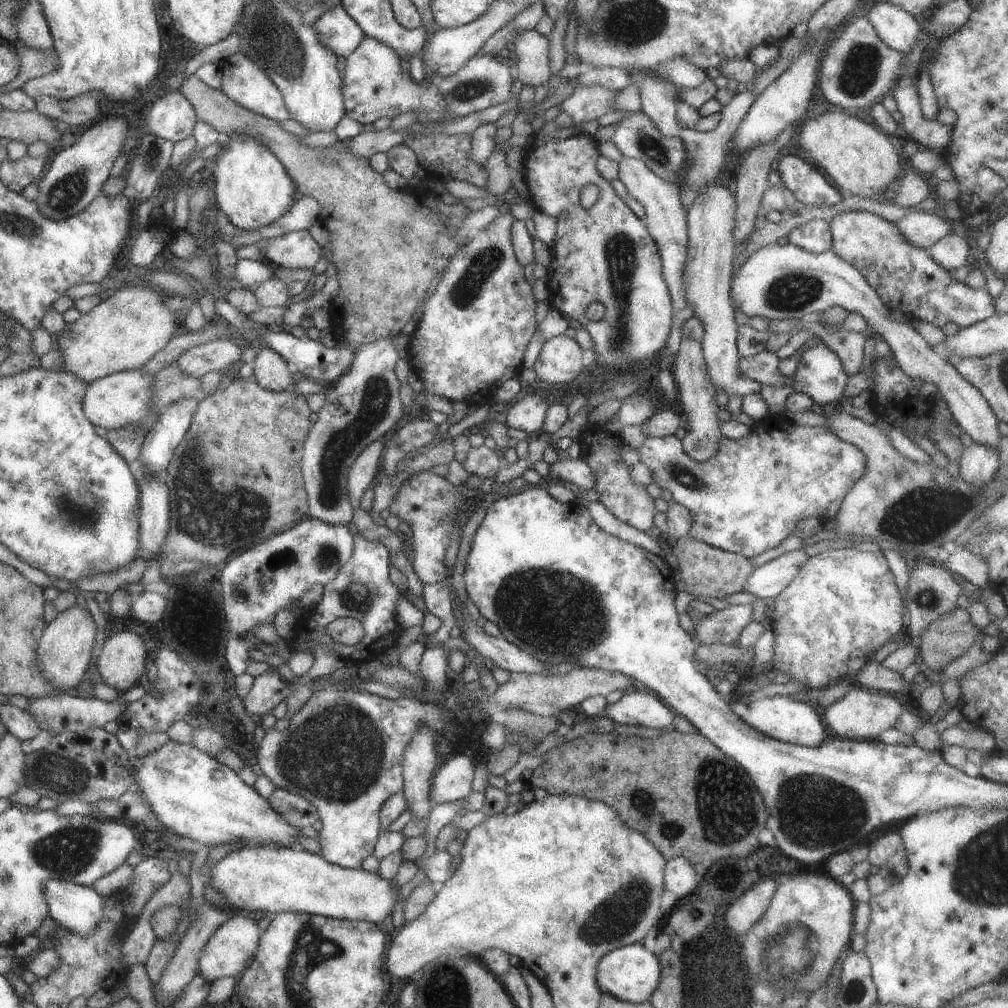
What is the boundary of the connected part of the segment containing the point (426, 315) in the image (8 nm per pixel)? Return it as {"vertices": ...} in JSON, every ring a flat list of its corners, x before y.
{"vertices":[[504,208,501,209,499,216,495,220,491,220,485,228,474,231,466,244,459,247,459,250,455,252,451,260,446,264,442,277,439,279,435,286,433,293,424,300,419,308,420,316,416,320,414,330,409,336,409,341,406,348,406,354,408,364,411,370,421,380,423,391,433,396,439,396,447,399,449,402,460,402,464,405,483,405,491,400,491,396,494,396,495,390,503,384,506,380,514,378,521,370,521,359,523,358,523,352,531,336,533,336,536,322,534,317,534,308,536,299,533,297,533,288,525,280,523,276,523,269,519,266,512,246,511,246,511,224,513,224,514,218]]}

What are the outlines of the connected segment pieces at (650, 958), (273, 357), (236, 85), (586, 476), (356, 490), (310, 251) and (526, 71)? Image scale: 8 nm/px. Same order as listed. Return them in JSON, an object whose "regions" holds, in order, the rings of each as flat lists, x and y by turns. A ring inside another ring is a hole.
{"regions":[[[633,943,608,952,595,966,595,984,600,994,609,994,617,1000,630,1003,645,1002,651,992,657,988,661,967,658,958,655,958,642,943]],[[261,348,251,363,252,378,268,391,279,392,291,387,297,377,287,371,285,360,270,348]],[[236,52,224,58,219,63,221,71,221,80,219,90,245,110,250,110,254,114,276,120,287,120,289,114,283,106,283,99,279,89,267,78,267,74,253,64,249,58,245,58,241,52]],[[560,454,556,462,549,464,548,479,554,483,569,482,585,490,591,489,595,484,593,472,581,458,570,459,564,454]],[[383,437,379,438,365,446,353,460,353,464,347,468,345,490,353,510,358,508,363,492,374,483,380,472,381,454,385,446,383,439]],[[308,229,292,230,265,240,263,256,279,268,309,270,322,257,321,247,311,238]],[[535,30,519,32,511,45,512,62,515,64,515,78,523,86,546,84,551,76,549,41]]]}

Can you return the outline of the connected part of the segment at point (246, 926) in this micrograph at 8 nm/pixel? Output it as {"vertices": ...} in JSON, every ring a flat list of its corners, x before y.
{"vertices":[[240,913,233,914,230,919,220,924,219,928,209,935,203,948,199,950,196,974,209,984,217,978,223,978,223,976,237,978,255,954,261,934,263,934,263,930,257,927,257,922,253,916]]}

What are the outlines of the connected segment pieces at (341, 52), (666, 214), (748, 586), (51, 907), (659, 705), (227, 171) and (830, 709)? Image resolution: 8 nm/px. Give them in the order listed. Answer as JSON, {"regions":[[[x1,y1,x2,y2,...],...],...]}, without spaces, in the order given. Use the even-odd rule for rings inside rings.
{"regions":[[[340,4,325,10,311,26,317,32,317,40,337,58,347,58,364,36]],[[622,155,618,164,618,179,626,188,627,197,637,200,644,208,644,223,649,236,652,237,659,249,658,255,661,262,663,280,667,284,668,294,675,314,687,305,683,298,683,262,687,252,687,223,685,220,686,209,678,197,677,188,655,176,637,158]],[[803,548,791,550,767,561,747,576,741,593,753,594,757,598,773,598,785,588,809,560]],[[49,878,43,882,43,896,48,917,71,934,89,936,103,918,103,896,92,887]],[[647,692,623,694,615,703,606,704,603,717,613,723,633,726,649,726,655,730,671,728,675,713,659,698]],[[243,134,221,137,221,150,207,163,213,178,213,192,218,210,239,230,259,230,278,221,297,196,291,178,282,164,262,142]],[[856,685,853,690,845,692,841,698,837,698,829,706,824,706,817,711,828,735,853,740,871,738,873,741,879,738,881,732,895,728,899,714,905,712,899,701,891,695,884,696,883,693,868,692]]]}

